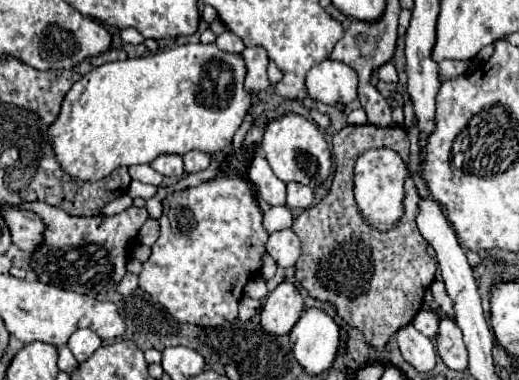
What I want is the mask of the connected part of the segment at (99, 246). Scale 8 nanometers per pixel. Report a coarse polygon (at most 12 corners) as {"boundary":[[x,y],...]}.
{"boundary":[[129,207],[73,217],[45,219],[31,265],[39,281],[105,295],[125,275],[127,243],[147,221]]}

